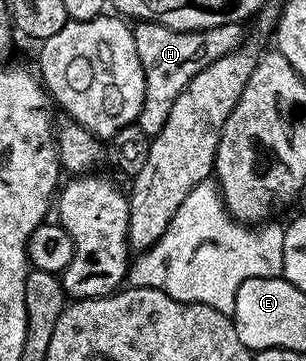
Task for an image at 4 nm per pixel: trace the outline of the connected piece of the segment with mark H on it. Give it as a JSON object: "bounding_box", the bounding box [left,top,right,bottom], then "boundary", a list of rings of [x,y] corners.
{"bounding_box":[132,20,242,138],"boundary":[[[138,20],[132,30],[135,48],[139,51],[139,63],[143,63],[145,98],[135,124],[150,138],[163,131],[163,123],[167,123],[167,115],[171,115],[171,103],[179,99],[179,91],[183,91],[183,87],[187,87],[187,83],[191,83],[199,71],[215,63],[215,59],[227,55],[233,49],[242,48],[241,29],[238,23],[227,23],[210,29],[179,31],[154,21]]]}

